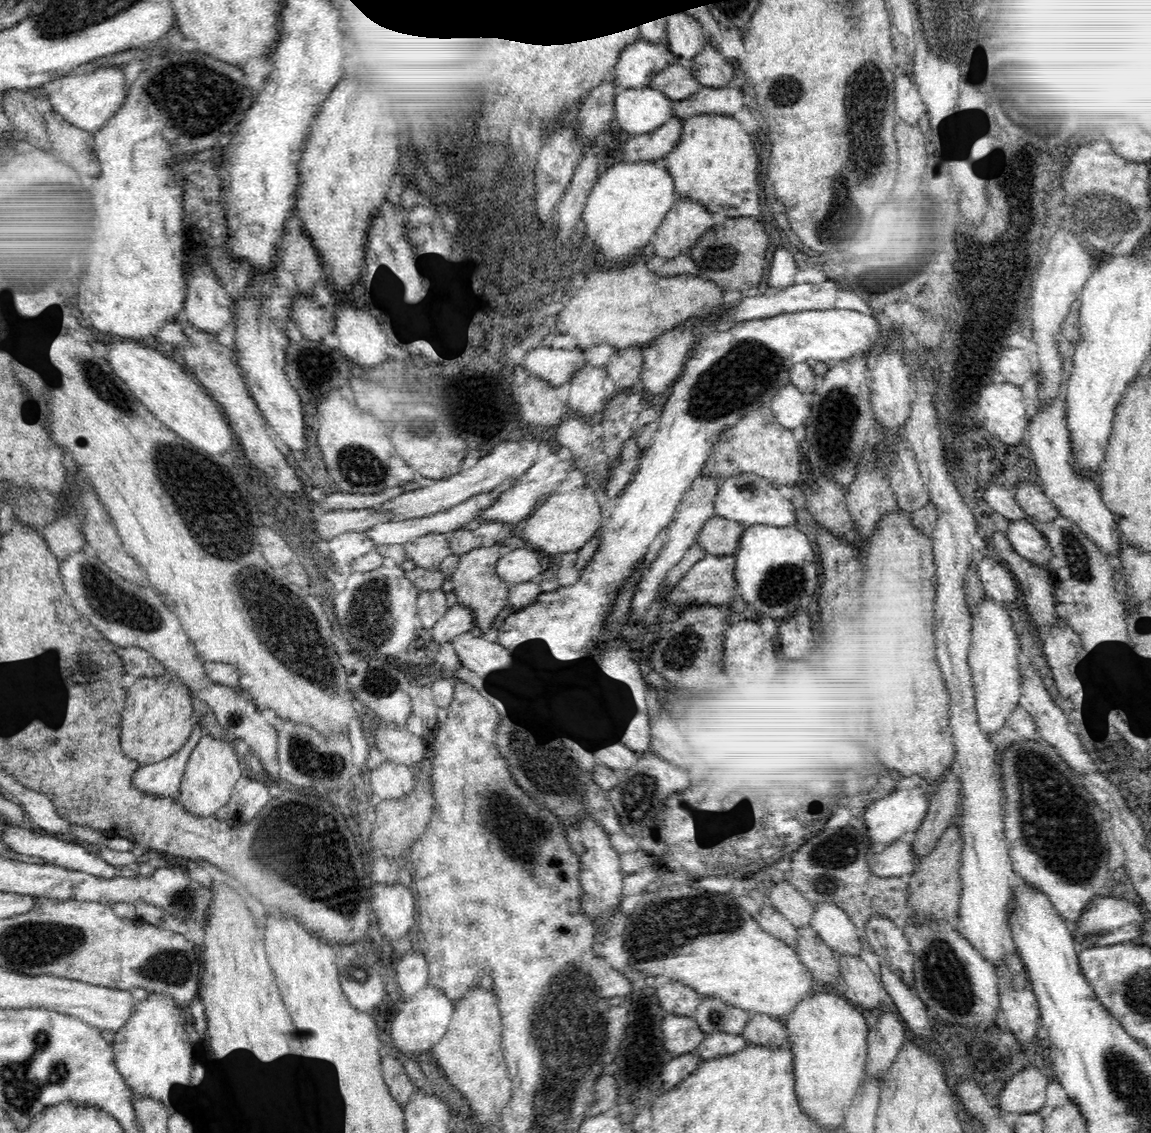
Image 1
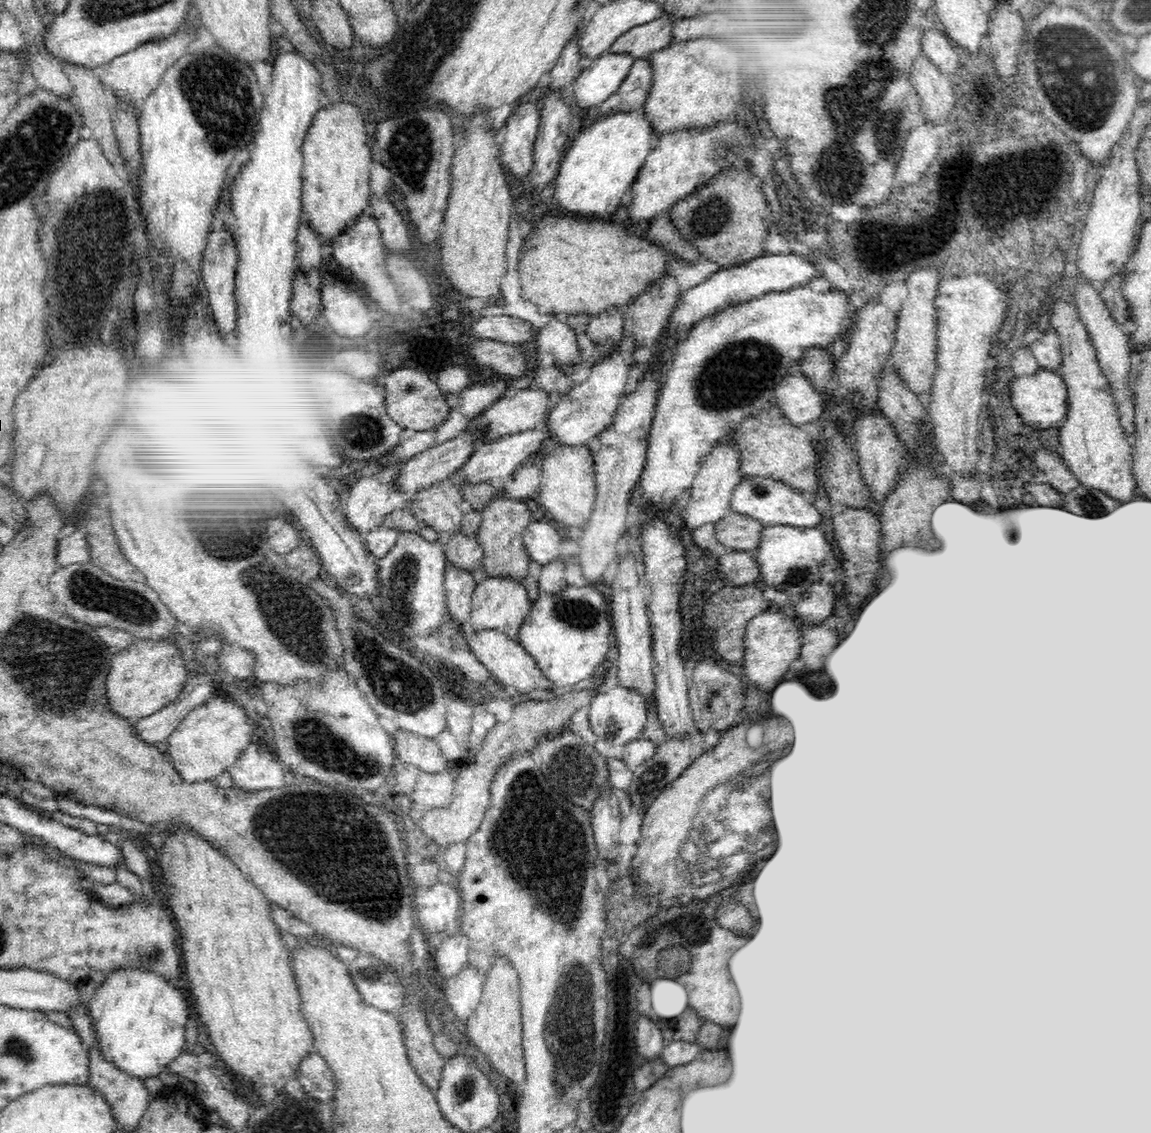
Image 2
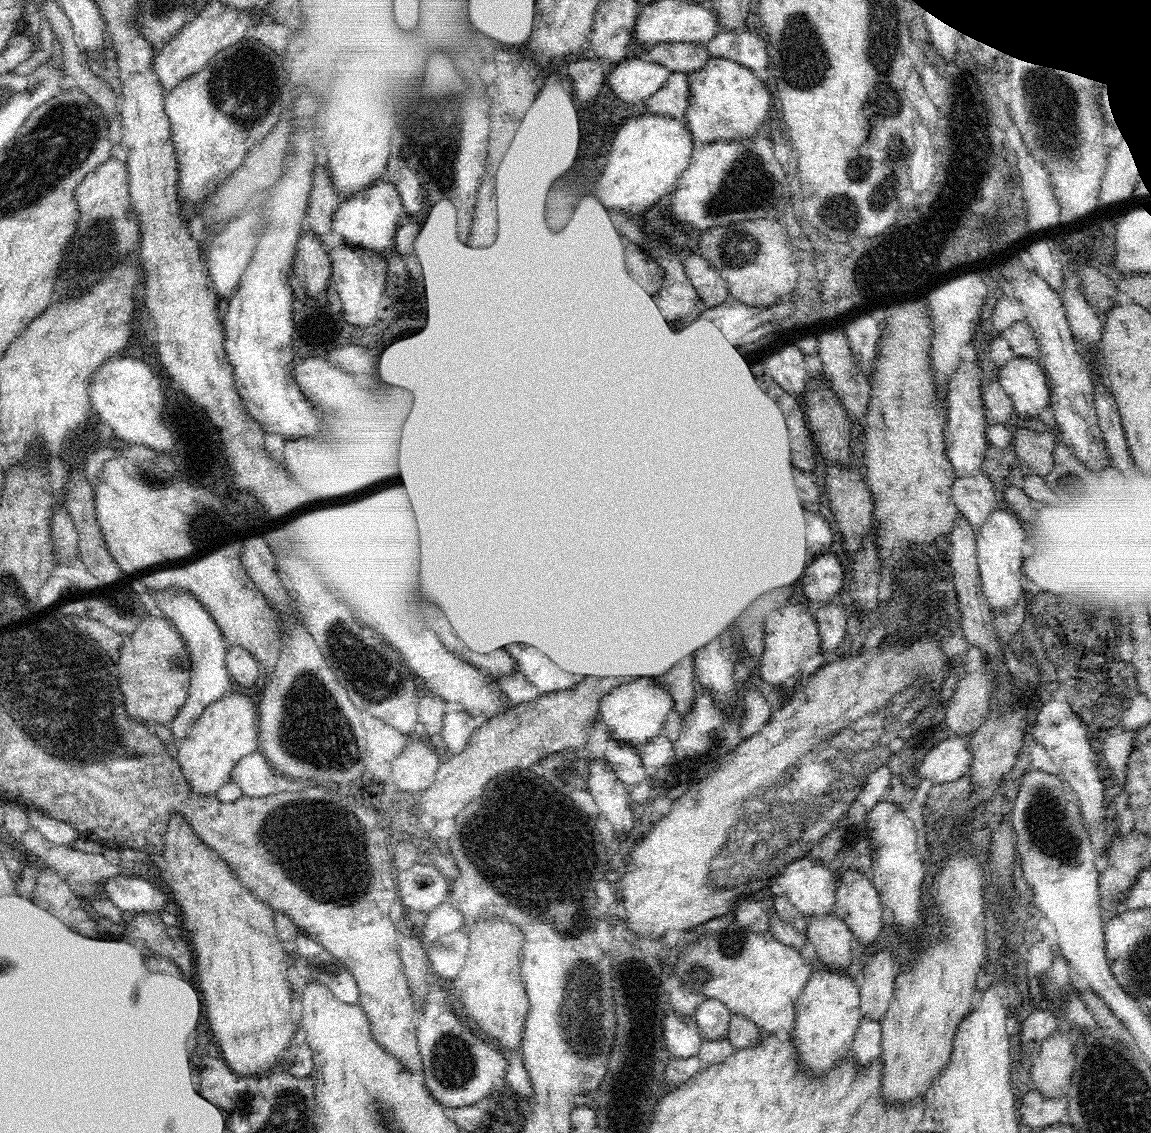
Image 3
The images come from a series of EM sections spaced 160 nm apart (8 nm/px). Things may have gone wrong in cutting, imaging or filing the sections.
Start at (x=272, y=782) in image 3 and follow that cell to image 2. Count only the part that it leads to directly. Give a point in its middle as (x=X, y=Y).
(x=259, y=768)

